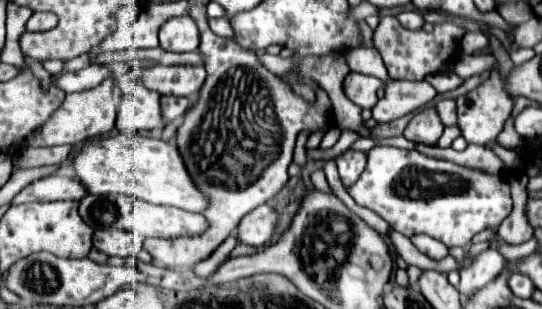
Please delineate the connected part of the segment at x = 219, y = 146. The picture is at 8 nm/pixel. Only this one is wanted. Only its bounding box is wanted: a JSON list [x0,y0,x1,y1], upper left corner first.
[143,19,331,269]

